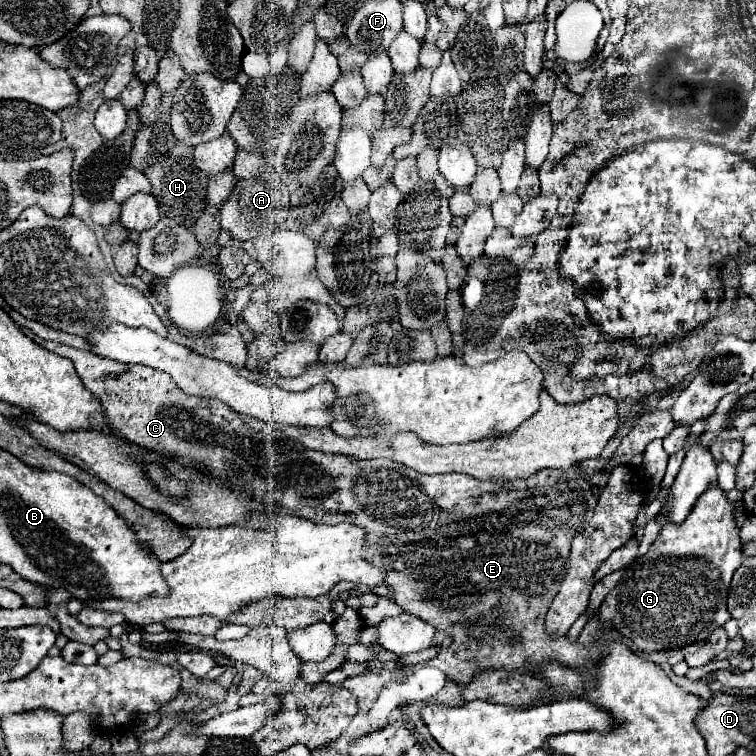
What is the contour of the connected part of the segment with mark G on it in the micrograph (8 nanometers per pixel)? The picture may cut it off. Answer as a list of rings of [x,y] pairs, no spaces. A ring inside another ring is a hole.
[[[710,485],[682,525],[666,523],[648,553],[624,571],[620,583],[600,605],[600,621],[612,623],[646,653],[704,641],[716,625],[730,619],[726,597],[732,573],[744,559],[740,528],[746,516],[734,510],[726,491]]]

